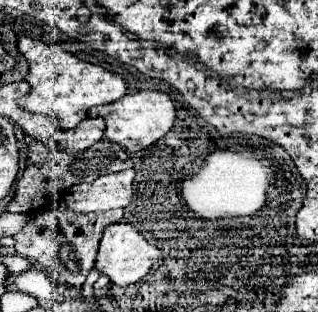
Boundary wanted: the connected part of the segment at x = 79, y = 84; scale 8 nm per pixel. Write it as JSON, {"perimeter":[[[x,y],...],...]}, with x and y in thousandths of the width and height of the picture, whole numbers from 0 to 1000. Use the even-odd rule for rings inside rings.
{"perimeter":[[[69,119],[57,131],[57,157],[94,202],[94,234],[82,247],[82,260],[94,266],[94,298],[63,324],[63,337],[82,356],[132,362],[176,381],[195,413],[226,413],[258,381],[270,381],[283,343],[352,330],[403,298],[403,266],[384,240],[333,228],[327,215],[277,196],[252,196],[239,176],[208,170],[170,144]]]}

